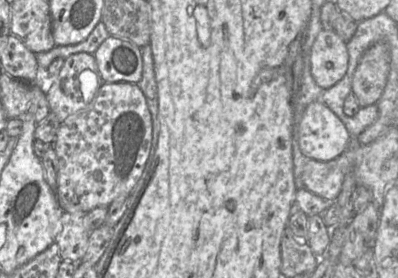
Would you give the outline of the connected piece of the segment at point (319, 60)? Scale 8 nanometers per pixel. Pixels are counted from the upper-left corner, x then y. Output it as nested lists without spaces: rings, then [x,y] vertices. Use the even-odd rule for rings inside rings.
[[[322,29],[310,50],[310,69],[313,79],[323,89],[339,82],[348,68],[346,42],[335,30]]]

